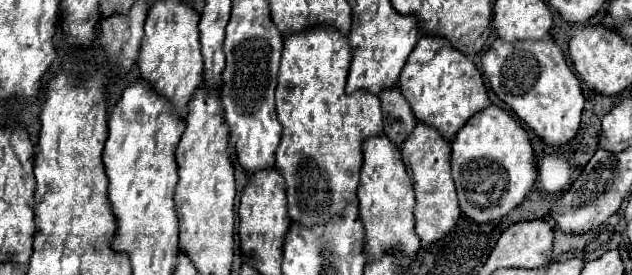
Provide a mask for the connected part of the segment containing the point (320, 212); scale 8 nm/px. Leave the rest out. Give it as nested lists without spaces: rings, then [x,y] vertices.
[[[317,27],[285,37],[279,85],[275,93],[277,117],[283,127],[275,167],[285,179],[289,217],[305,227],[323,225],[335,217],[341,217],[345,213],[345,207],[355,201],[355,193],[359,187],[359,169],[363,163],[363,141],[383,133],[379,97],[365,91],[355,91],[353,95],[345,93],[351,59],[353,57],[347,37],[343,37],[333,27]]]

